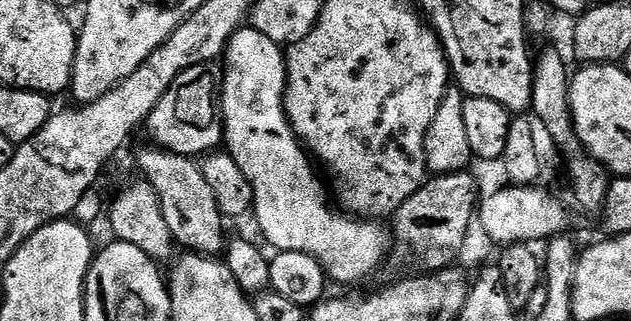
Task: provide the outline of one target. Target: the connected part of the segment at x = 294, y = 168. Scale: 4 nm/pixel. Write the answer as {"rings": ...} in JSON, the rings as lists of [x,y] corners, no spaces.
{"rings":[[[244,25],[231,34],[225,52],[226,59],[227,72],[221,75],[221,90],[217,95],[217,107],[221,112],[223,125],[223,143],[227,154],[231,155],[238,168],[252,183],[253,216],[259,222],[260,233],[275,246],[276,252],[300,251],[312,255],[323,266],[328,280],[359,283],[362,279],[369,278],[382,265],[383,258],[387,255],[388,228],[386,231],[382,222],[364,221],[336,209],[329,198],[328,184],[326,187],[315,176],[316,164],[299,142],[298,135],[287,119],[287,110],[283,107],[283,94],[287,91],[284,48],[269,41],[269,37],[265,37],[265,33],[261,33],[256,27]]]}

